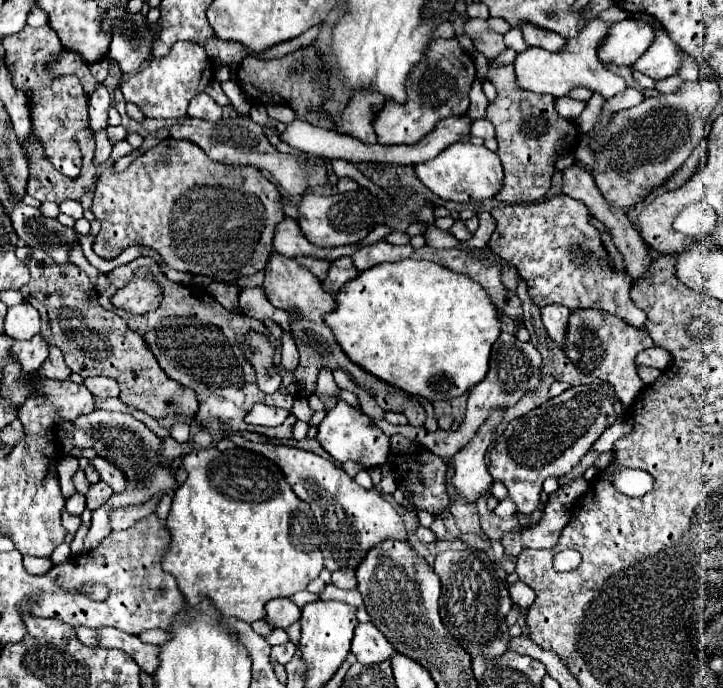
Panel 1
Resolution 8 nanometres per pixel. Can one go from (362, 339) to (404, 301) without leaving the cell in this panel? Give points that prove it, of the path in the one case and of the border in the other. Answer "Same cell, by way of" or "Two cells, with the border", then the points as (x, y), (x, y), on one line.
Same cell, by way of (385, 328)

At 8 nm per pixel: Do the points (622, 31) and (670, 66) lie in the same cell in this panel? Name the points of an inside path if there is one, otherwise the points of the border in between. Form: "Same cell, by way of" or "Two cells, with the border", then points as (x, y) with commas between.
Two cells, with the border (634, 67), (635, 62), (647, 52), (649, 46), (655, 41), (655, 29), (648, 22), (639, 18)

